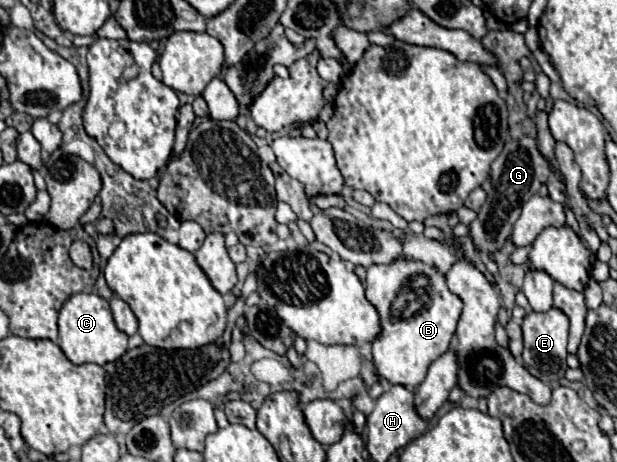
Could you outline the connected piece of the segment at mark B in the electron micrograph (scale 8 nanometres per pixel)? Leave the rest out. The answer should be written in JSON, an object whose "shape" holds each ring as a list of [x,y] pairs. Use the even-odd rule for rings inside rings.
{"shape":[[[398,258],[394,264],[370,266],[364,288],[368,302],[380,314],[382,326],[380,334],[372,340],[376,376],[390,384],[416,390],[426,378],[428,366],[450,346],[462,312],[460,298],[448,290],[446,280],[438,270],[410,258]],[[404,286],[408,286],[410,294],[402,292]]]}

